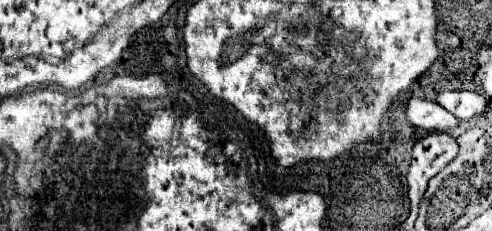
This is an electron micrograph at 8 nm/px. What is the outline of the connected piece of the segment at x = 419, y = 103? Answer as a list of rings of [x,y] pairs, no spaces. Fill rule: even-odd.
[[[409,98],[405,108],[405,118],[409,124],[425,128],[429,132],[447,132],[459,124],[459,120],[443,110],[437,102],[421,100],[421,98]]]

